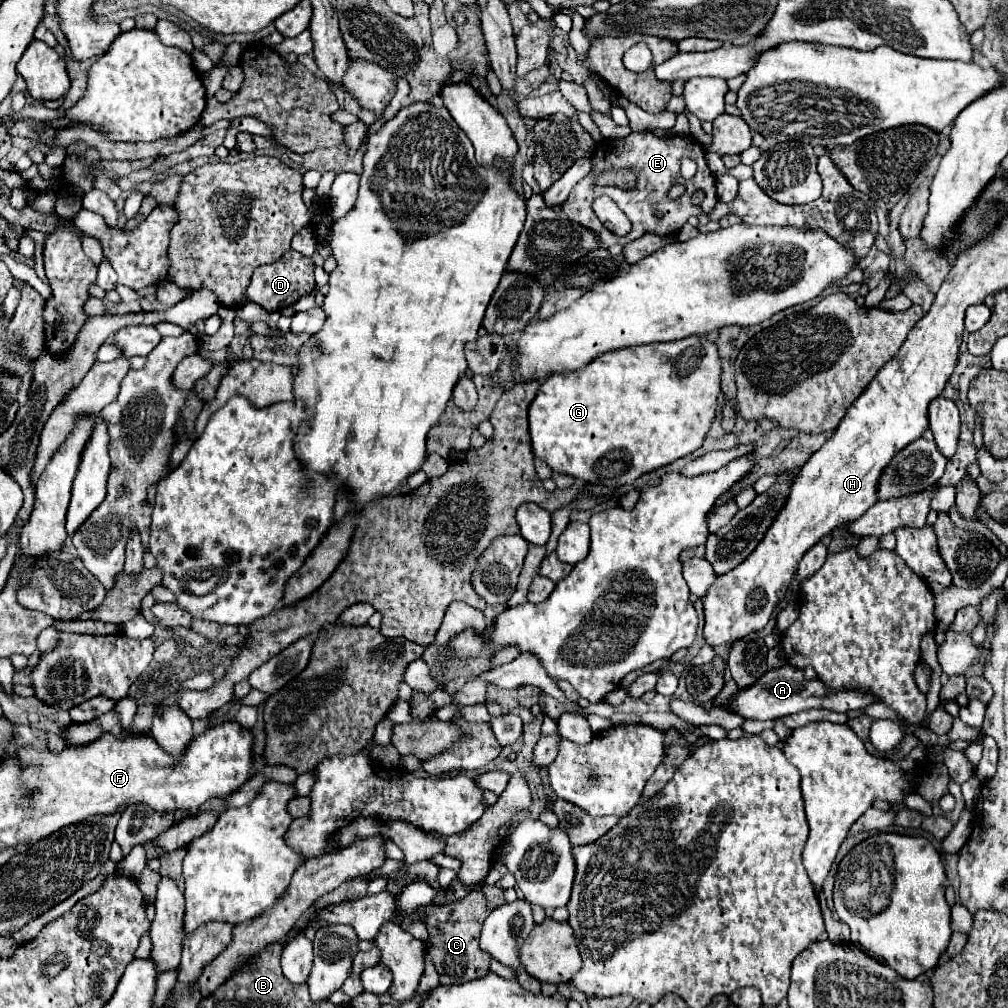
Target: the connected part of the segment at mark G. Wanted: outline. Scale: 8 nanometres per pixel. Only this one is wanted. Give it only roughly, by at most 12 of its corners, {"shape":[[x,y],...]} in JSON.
{"shape":[[690,336],[554,372],[532,452],[592,486],[702,446],[716,344]]}

